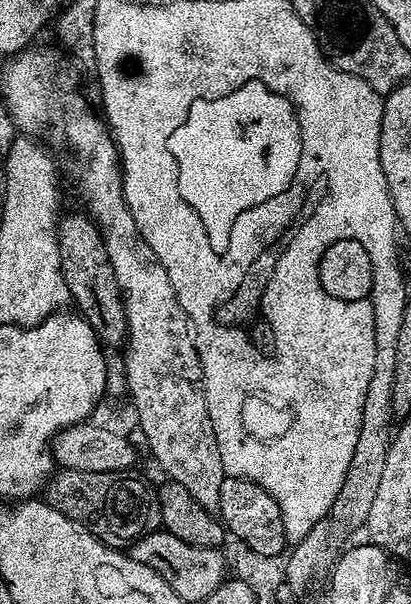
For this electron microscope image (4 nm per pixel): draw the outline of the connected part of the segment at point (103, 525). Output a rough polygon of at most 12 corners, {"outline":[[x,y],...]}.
{"outline":[[59,468],[44,500],[119,551],[162,529],[129,472]]}

